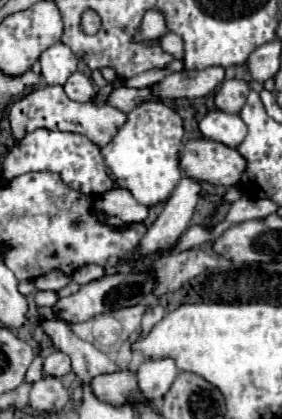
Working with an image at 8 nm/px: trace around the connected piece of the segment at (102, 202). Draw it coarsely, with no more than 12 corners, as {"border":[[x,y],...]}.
{"border":[[128,190],[96,198],[98,218],[112,228],[144,222],[150,206]]}

